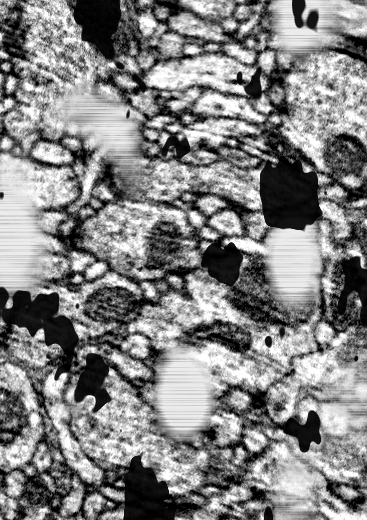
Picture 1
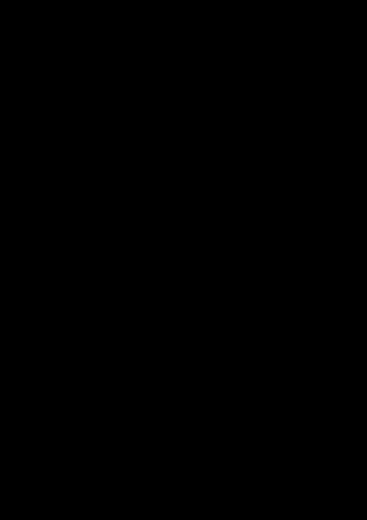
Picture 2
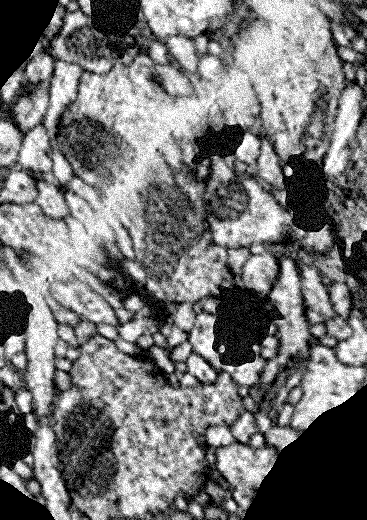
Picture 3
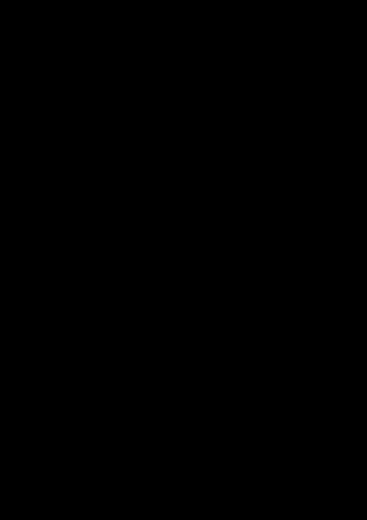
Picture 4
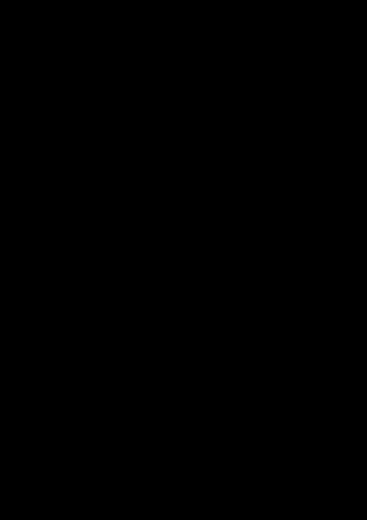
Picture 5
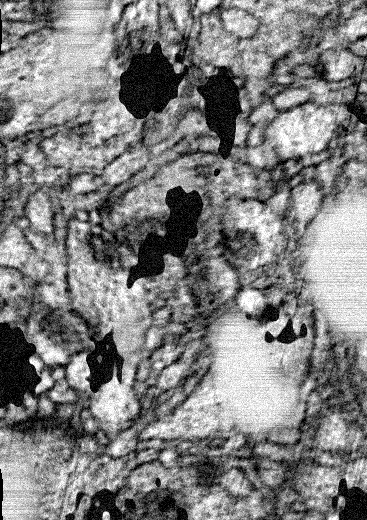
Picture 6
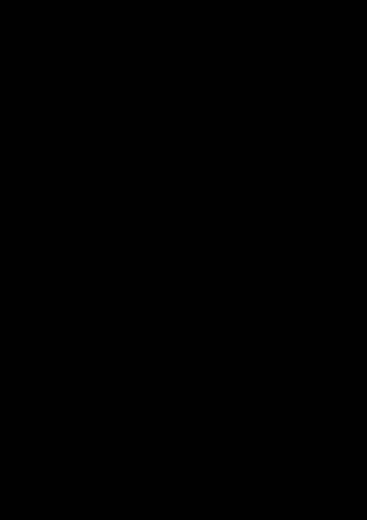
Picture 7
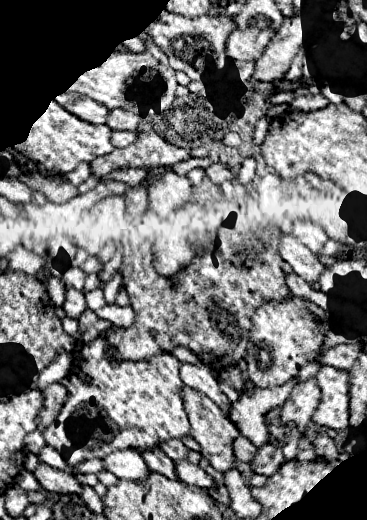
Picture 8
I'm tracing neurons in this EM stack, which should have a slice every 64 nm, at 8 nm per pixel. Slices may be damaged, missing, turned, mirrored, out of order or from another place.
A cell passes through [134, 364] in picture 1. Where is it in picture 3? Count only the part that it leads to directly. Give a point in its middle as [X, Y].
[270, 170]

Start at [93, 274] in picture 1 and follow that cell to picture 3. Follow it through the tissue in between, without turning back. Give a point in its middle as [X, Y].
[236, 258]

